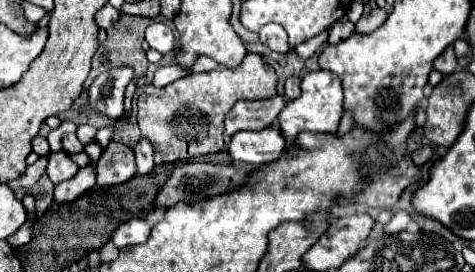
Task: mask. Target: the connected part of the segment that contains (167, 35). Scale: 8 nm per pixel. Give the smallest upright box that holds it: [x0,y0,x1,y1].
[146,22,176,56]

